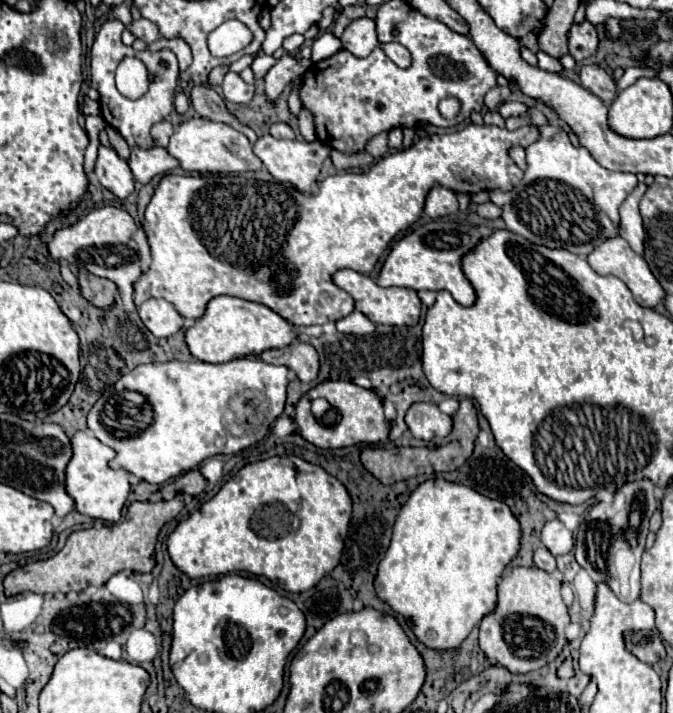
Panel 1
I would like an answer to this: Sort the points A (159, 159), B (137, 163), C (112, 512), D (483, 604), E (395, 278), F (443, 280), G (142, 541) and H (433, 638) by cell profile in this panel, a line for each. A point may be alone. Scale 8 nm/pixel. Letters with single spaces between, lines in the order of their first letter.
A B
C
D H
E F
G

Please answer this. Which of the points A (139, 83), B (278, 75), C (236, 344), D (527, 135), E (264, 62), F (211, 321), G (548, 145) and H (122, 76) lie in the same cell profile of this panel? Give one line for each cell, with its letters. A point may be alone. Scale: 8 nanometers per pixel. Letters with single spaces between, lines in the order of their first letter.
A H
B
C F
D
E
G

